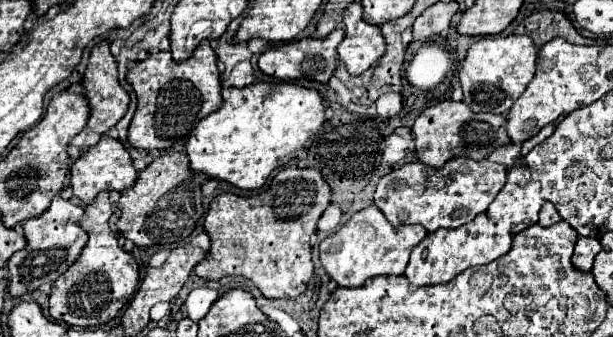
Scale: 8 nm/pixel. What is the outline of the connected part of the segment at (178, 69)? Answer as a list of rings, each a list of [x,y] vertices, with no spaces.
[[[202,41],[194,55],[182,63],[176,63],[170,51],[152,51],[144,61],[138,61],[128,71],[126,79],[138,97],[138,109],[128,129],[128,141],[132,147],[142,151],[168,149],[176,141],[188,141],[198,121],[222,105],[216,51],[208,41]]]

